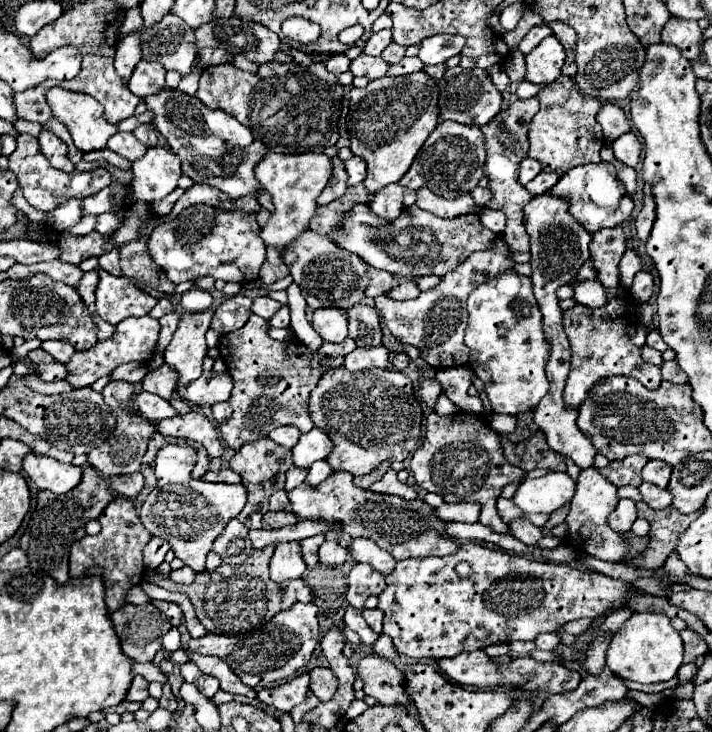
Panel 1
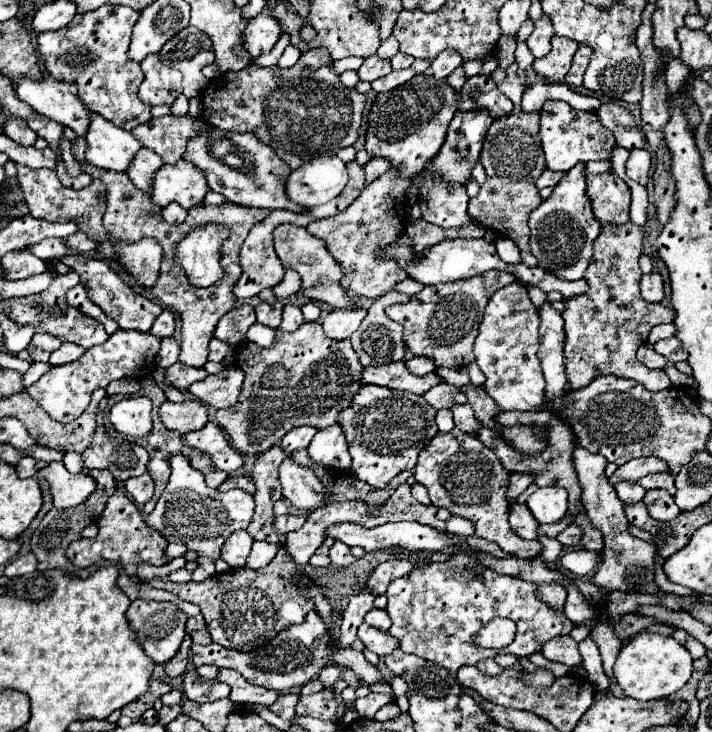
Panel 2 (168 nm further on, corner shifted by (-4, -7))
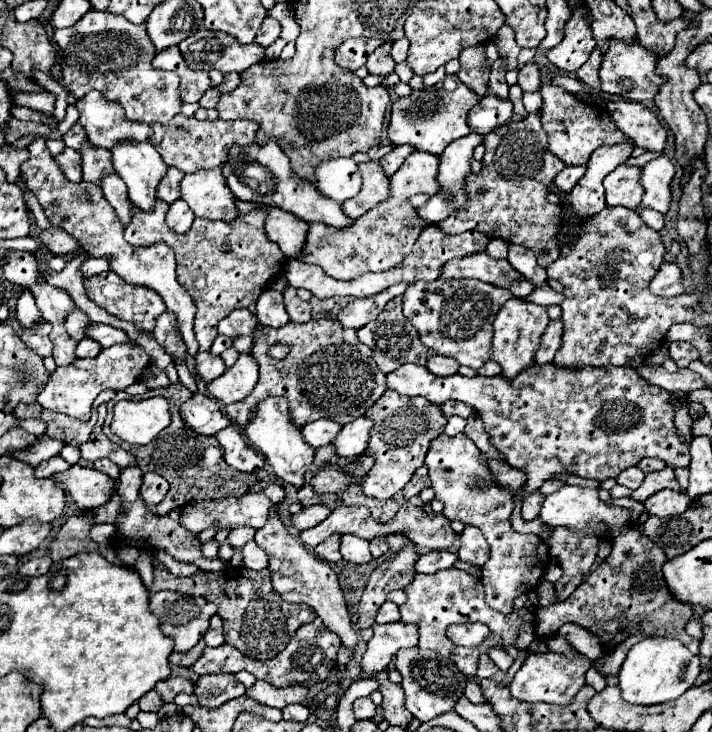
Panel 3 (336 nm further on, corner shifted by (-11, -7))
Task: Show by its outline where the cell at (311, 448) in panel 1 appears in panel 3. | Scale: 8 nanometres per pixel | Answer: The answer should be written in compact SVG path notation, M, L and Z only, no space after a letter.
M360 417L360 419L344 425L344 429L340 431L340 435L334 441L336 453L340 457L356 457L356 455L362 455L366 451L366 447L368 447L372 425L374 423L368 417Z

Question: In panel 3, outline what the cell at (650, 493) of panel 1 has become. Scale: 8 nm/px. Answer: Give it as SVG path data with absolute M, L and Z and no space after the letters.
M664 489L658 491L656 495L648 497L644 501L646 513L648 515L656 515L656 517L672 517L672 515L680 515L688 509L690 499L684 491L672 491L672 489Z

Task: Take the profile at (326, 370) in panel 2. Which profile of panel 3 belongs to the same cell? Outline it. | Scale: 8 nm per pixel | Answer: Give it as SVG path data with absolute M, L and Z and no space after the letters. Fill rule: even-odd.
M310 319L308 323L290 321L280 329L258 325L250 337L252 355L260 365L260 379L246 399L226 405L226 415L240 429L244 429L244 423L252 417L256 403L266 397L286 397L290 401L292 421L298 427L320 417L346 425L362 417L388 389L386 375L372 359L372 349L358 341L354 329L344 329L336 319ZM272 343L288 343L292 347L288 359L274 361L268 357L268 347Z

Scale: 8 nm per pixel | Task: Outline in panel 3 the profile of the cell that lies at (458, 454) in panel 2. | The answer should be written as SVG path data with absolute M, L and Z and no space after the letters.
M464 433L454 437L440 435L430 443L426 453L426 467L432 481L432 489L436 499L444 503L444 517L448 521L462 521L464 525L478 527L486 541L490 543L490 559L482 571L482 583L486 591L486 603L500 611L502 615L510 615L514 597L534 591L540 585L546 563L550 561L548 545L544 539L536 535L516 533L510 525L510 515L514 509L514 501L510 491L496 487L488 467L480 463L480 449L468 439Z

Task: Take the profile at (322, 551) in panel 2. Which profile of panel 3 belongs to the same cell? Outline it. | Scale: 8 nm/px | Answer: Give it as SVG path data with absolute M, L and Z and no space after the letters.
M330 535L326 541L316 545L314 549L316 549L316 555L320 559L326 559L328 563L336 563L336 561L342 559L342 555L340 555L340 535Z

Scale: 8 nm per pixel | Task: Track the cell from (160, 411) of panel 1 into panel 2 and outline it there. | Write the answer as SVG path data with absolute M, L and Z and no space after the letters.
M165 401L159 407L159 417L171 431L197 431L201 429L207 419L207 407L199 401L183 401L183 403L171 403Z

